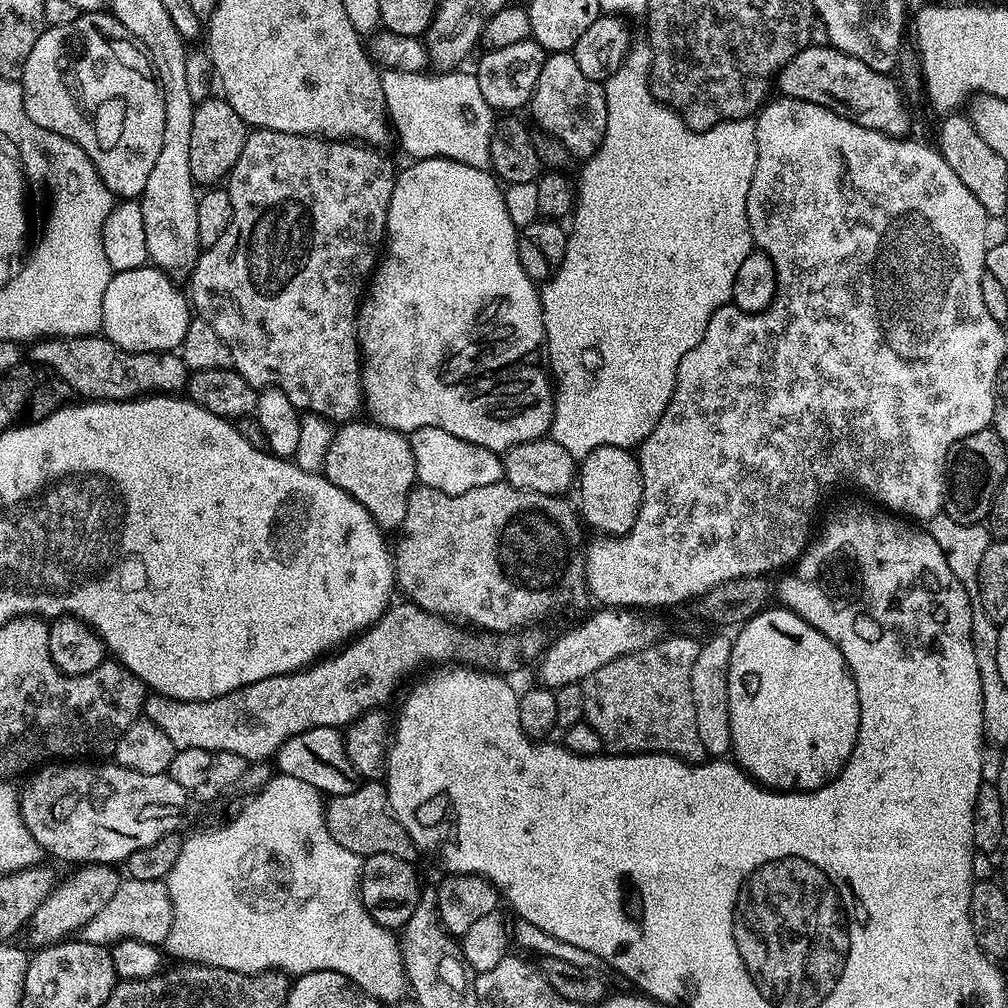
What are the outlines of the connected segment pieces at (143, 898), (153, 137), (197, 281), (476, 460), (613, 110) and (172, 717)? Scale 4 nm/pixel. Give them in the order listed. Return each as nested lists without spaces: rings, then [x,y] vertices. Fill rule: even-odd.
[[[128,878],[118,886],[118,894],[114,894],[114,898],[110,898],[110,902],[106,902],[106,906],[102,906],[94,918],[90,918],[82,930],[82,939],[105,946],[115,946],[122,940],[137,940],[143,944],[160,946],[167,941],[173,922],[172,899],[165,881],[138,882]]]
[[[104,10],[86,12],[81,14],[70,26],[58,26],[57,28],[45,27],[44,33],[34,42],[34,50],[30,50],[30,58],[26,58],[22,69],[22,91],[24,93],[24,109],[26,114],[38,126],[50,130],[54,134],[62,134],[70,142],[74,142],[90,158],[90,162],[98,170],[102,182],[111,190],[116,198],[139,198],[144,195],[146,178],[150,178],[150,170],[154,170],[154,162],[162,150],[162,126],[166,126],[166,110],[164,109],[164,95],[160,93],[159,83],[154,75],[152,61],[140,43],[118,22],[115,16]]]
[[[265,128],[249,131],[246,146],[242,146],[242,154],[226,177],[232,207],[230,226],[226,226],[226,234],[222,234],[222,238],[218,238],[214,246],[201,251],[196,265],[190,269],[190,304],[195,315],[210,322],[218,338],[222,338],[222,342],[230,346],[232,367],[238,374],[242,374],[242,378],[246,378],[246,382],[250,382],[252,388],[282,390],[282,394],[286,394],[286,398],[290,398],[290,402],[301,413],[321,416],[329,422],[352,422],[359,417],[356,415],[359,414],[360,408],[362,412],[365,401],[360,341],[356,338],[356,313],[365,295],[366,285],[382,256],[382,245],[388,231],[390,194],[394,194],[397,175],[397,165],[392,165],[380,150],[364,142],[353,142],[348,138],[286,134]]]
[[[422,426],[411,432],[408,441],[416,463],[416,479],[425,488],[457,496],[466,494],[466,490],[478,490],[478,486],[499,484],[504,480],[504,461],[497,453],[474,442],[454,438],[454,434],[438,430],[438,426]]]
[[[637,43],[629,51],[622,66],[614,70],[609,80],[603,81],[606,134],[594,155],[583,161],[584,169],[581,170],[580,176],[578,175],[576,207],[570,217],[572,228],[570,224],[566,254],[539,289],[544,315],[546,364],[554,381],[550,436],[573,458],[586,457],[604,446],[632,450],[643,445],[651,437],[654,426],[658,426],[666,406],[672,400],[682,358],[686,358],[686,354],[690,354],[690,350],[694,350],[694,346],[702,342],[706,326],[714,313],[731,301],[734,274],[738,274],[738,266],[742,266],[746,254],[754,251],[752,231],[746,214],[746,194],[750,194],[750,178],[754,178],[756,165],[755,119],[725,120],[723,124],[715,124],[704,132],[695,132],[674,109],[663,104],[652,93],[652,46],[651,43],[643,43]]]
[[[411,602],[403,603],[404,604],[393,603],[388,611],[385,612],[371,628],[367,629],[363,634],[357,635],[347,646],[341,647],[335,654],[329,655],[327,658],[321,658],[315,661],[311,666],[302,668],[298,672],[287,672],[281,676],[262,678],[262,682],[254,682],[250,686],[242,686],[230,694],[222,694],[218,698],[210,698],[209,700],[170,700],[167,697],[152,694],[145,699],[143,715],[147,717],[147,719],[153,720],[155,724],[164,731],[166,738],[170,738],[170,742],[174,742],[174,746],[177,750],[182,748],[197,748],[198,750],[229,752],[230,754],[238,754],[250,762],[256,762],[256,760],[266,759],[267,756],[268,759],[275,757],[276,751],[280,749],[287,740],[294,738],[298,734],[302,734],[306,730],[314,730],[315,728],[343,729],[345,726],[351,724],[353,720],[358,719],[364,712],[379,709],[381,706],[384,706],[380,704],[386,703],[387,700],[391,698],[392,691],[395,690],[396,683],[400,680],[400,675],[402,675],[403,672],[410,671],[411,668],[416,667],[426,660],[448,660],[444,662],[455,662],[460,666],[471,666],[489,674],[508,674],[508,671],[510,671],[520,660],[520,644],[516,641],[516,638],[508,636],[499,638],[494,634],[477,634],[475,631],[465,630],[463,627],[445,620],[442,616],[435,616],[433,612],[422,610],[416,604]]]

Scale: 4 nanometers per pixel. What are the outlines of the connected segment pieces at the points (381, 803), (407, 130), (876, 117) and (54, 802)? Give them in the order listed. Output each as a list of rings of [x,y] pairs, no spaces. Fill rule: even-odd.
[[[364,782],[350,794],[331,797],[324,809],[324,821],[330,830],[330,838],[361,858],[385,852],[394,858],[412,862],[418,856],[416,844],[392,812],[388,790],[383,783]]]
[[[385,67],[380,73],[386,115],[394,136],[412,155],[413,161],[457,160],[466,166],[491,169],[490,140],[494,127],[494,110],[482,98],[478,82],[471,71],[440,70],[437,76],[423,72],[399,72]]]
[[[812,44],[790,58],[775,77],[774,84],[780,87],[779,95],[790,100],[805,100],[818,106],[826,106],[856,124],[870,130],[885,132],[888,136],[904,138],[912,116],[904,105],[904,96],[891,75],[870,70],[866,62],[858,62],[850,54],[828,44]]]
[[[52,762],[41,767],[32,778],[33,780],[25,786],[24,792],[22,788],[22,795],[19,797],[20,813],[24,819],[24,824],[30,830],[34,842],[38,842],[40,849],[47,855],[49,852],[50,855],[57,856],[60,860],[73,860],[73,865],[76,866],[86,864],[119,865],[127,860],[130,854],[134,854],[134,850],[142,850],[142,846],[150,846],[150,842],[158,842],[158,838],[177,831],[181,827],[179,824],[180,819],[184,816],[184,807],[189,807],[190,804],[188,795],[174,782],[174,778],[170,778],[167,774],[138,774],[136,770],[122,768],[115,762],[104,765],[100,765],[100,762]]]

